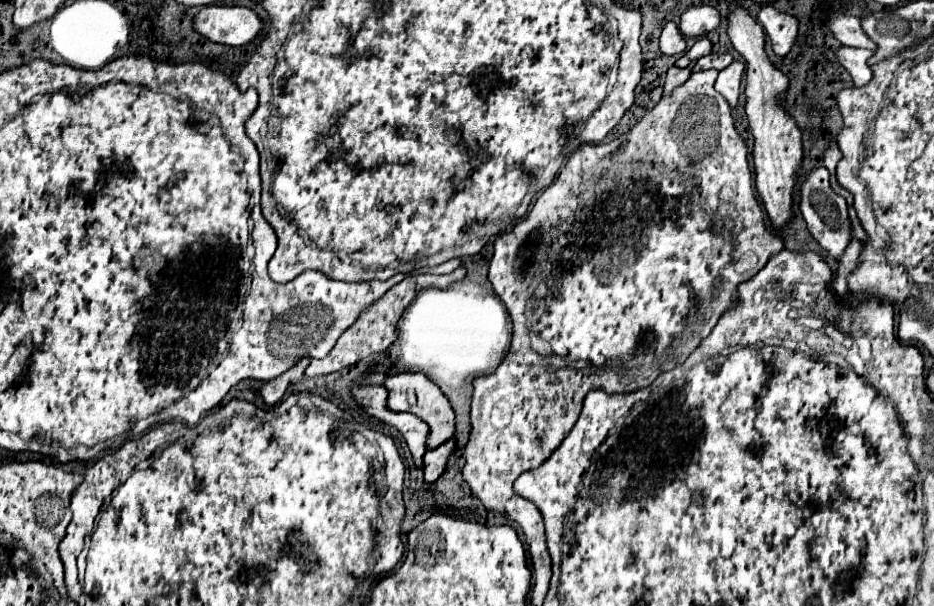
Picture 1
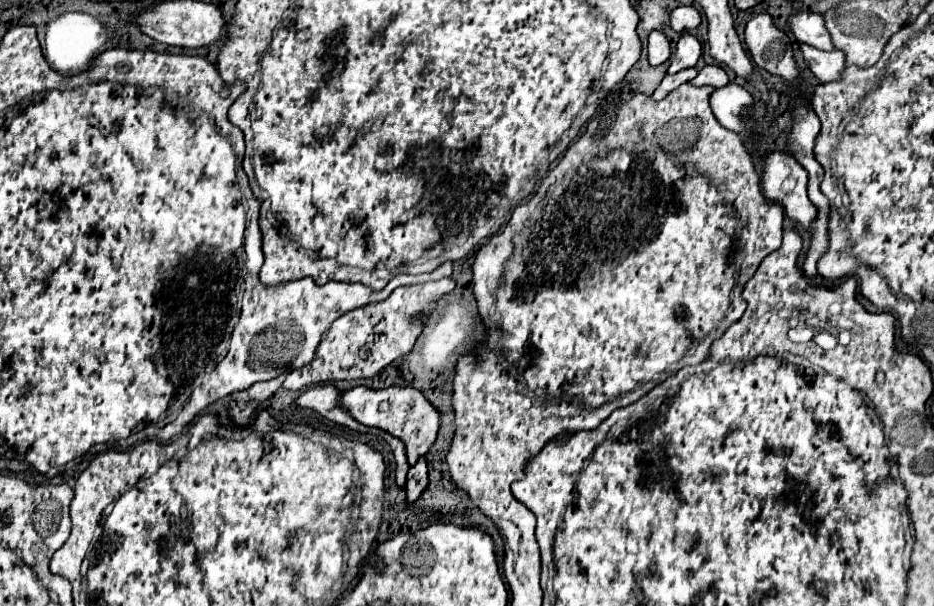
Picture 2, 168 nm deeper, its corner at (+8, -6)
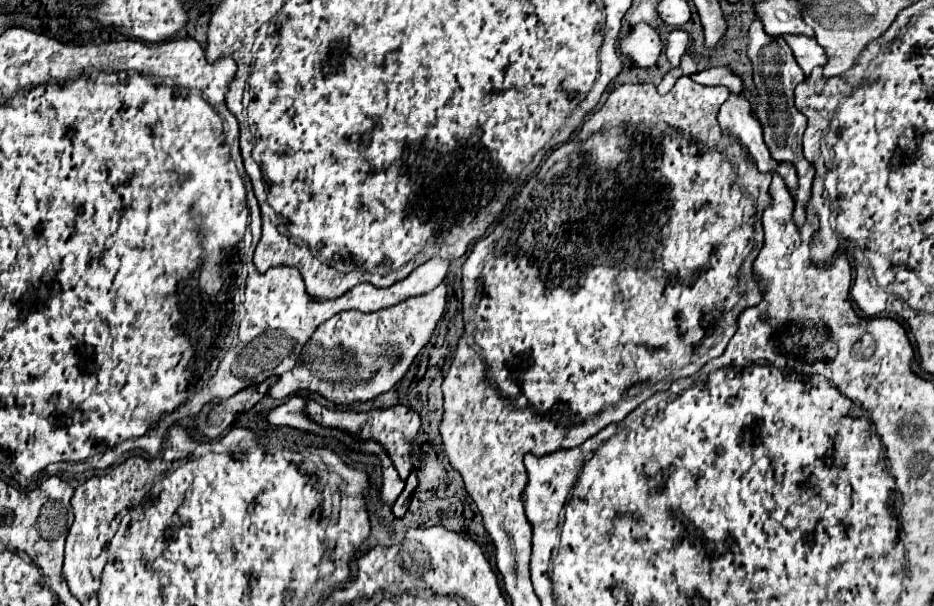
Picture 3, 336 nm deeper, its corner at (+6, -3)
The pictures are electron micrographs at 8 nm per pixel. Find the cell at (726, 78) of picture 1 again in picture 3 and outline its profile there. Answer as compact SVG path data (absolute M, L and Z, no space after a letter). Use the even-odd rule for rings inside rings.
M730 94L730 98L722 104L720 112L718 112L718 122L720 122L720 128L724 134L728 136L734 136L740 140L740 144L748 150L750 158L754 160L756 168L760 172L774 172L778 174L784 182L786 182L786 188L790 192L794 192L798 188L798 176L796 176L796 168L790 164L790 162L776 162L772 156L770 156L770 150L764 142L764 132L762 132L762 126L758 122L758 118L754 116L754 110L752 110L752 104L750 100L744 96L744 94Z

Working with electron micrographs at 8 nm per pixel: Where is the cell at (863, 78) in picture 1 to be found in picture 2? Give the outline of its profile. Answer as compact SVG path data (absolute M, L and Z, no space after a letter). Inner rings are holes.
M800 45L802 53L804 53L804 61L808 65L808 69L814 73L816 79L820 81L838 81L840 73L844 71L846 63L844 63L844 53L842 51L820 51L814 49L810 45Z

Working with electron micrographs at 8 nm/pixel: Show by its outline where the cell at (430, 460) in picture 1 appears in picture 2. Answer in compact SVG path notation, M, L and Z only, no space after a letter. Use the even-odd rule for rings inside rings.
M418 459L418 463L414 467L410 467L408 471L408 483L406 483L406 503L414 503L422 491L428 485L428 465L426 459Z

